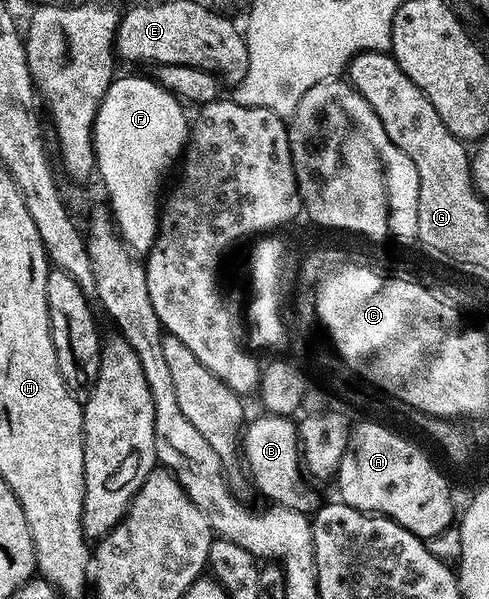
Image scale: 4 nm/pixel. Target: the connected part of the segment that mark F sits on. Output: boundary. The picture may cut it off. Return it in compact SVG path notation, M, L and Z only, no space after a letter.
M124 76L113 79L112 85L106 90L106 94L100 103L100 109L96 115L96 121L92 127L92 141L94 142L94 150L96 151L96 172L98 180L104 183L104 192L108 195L106 201L107 207L110 209L110 215L116 225L116 231L123 238L124 243L132 249L136 254L147 254L152 249L152 244L156 240L156 229L160 227L160 217L158 209L162 204L162 192L160 196L160 187L164 184L164 175L172 168L172 163L179 161L183 157L185 148L188 147L188 134L190 131L190 116L187 116L185 105L179 100L173 92L166 90L162 85L156 83L155 79L144 76Z

